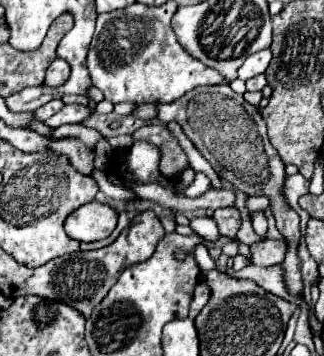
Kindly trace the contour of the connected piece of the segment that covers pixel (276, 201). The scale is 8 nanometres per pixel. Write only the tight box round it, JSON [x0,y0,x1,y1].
[156,85,302,295]

